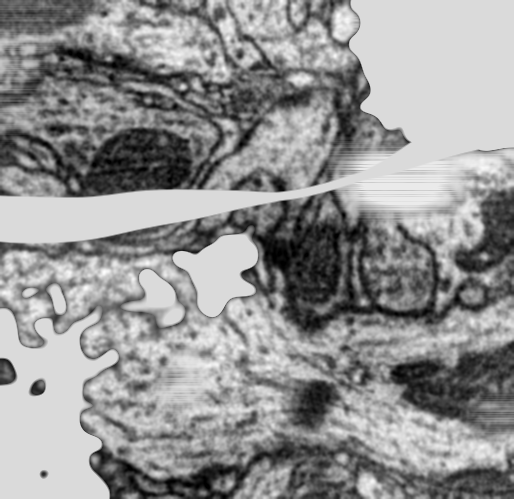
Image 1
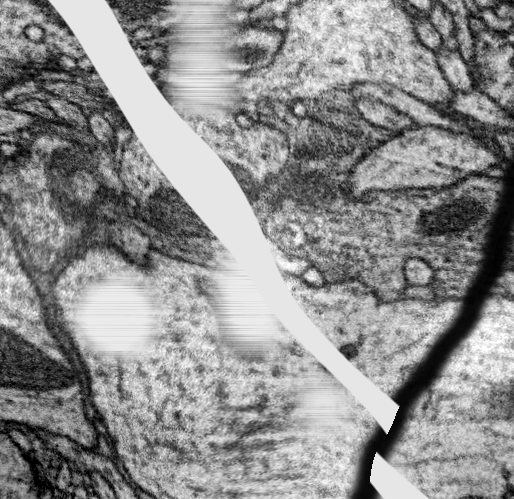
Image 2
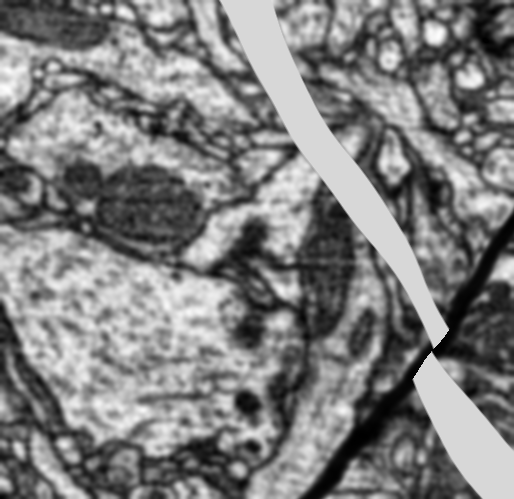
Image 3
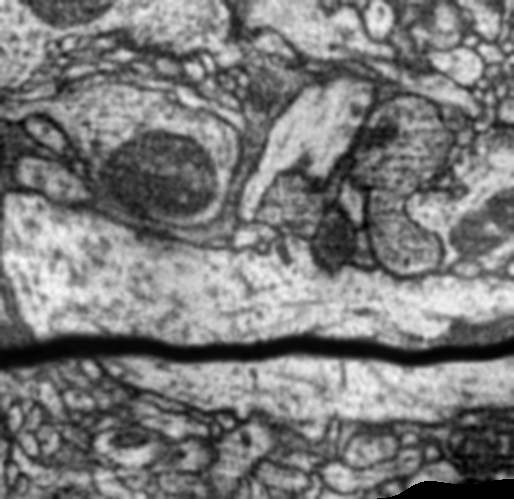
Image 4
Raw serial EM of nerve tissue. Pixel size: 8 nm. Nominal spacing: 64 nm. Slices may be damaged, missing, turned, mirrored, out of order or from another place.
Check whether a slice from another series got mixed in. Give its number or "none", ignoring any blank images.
none

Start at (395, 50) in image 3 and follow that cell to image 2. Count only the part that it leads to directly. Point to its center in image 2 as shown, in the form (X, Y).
(452, 64)

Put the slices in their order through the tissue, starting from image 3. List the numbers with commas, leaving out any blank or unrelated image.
3, 1, 4, 2

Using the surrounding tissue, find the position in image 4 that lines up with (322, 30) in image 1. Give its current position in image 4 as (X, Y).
(359, 30)

